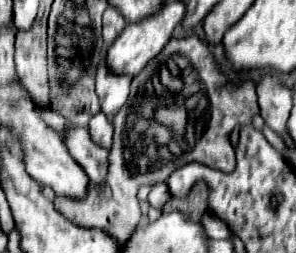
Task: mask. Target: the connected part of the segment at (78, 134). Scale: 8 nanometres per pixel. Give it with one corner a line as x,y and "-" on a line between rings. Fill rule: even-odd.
69,124
65,130
65,142
67,148
71,150
71,156
87,170
87,176
91,184
101,186
107,178
107,168
109,168
109,150
97,146
91,138
87,128
73,126

